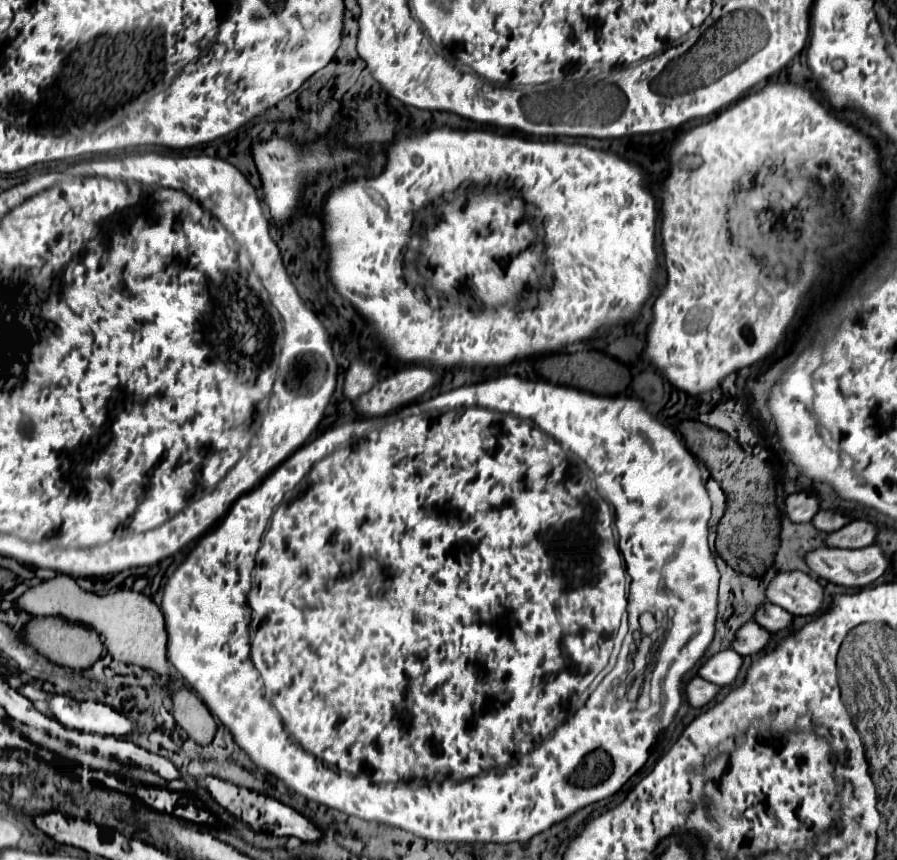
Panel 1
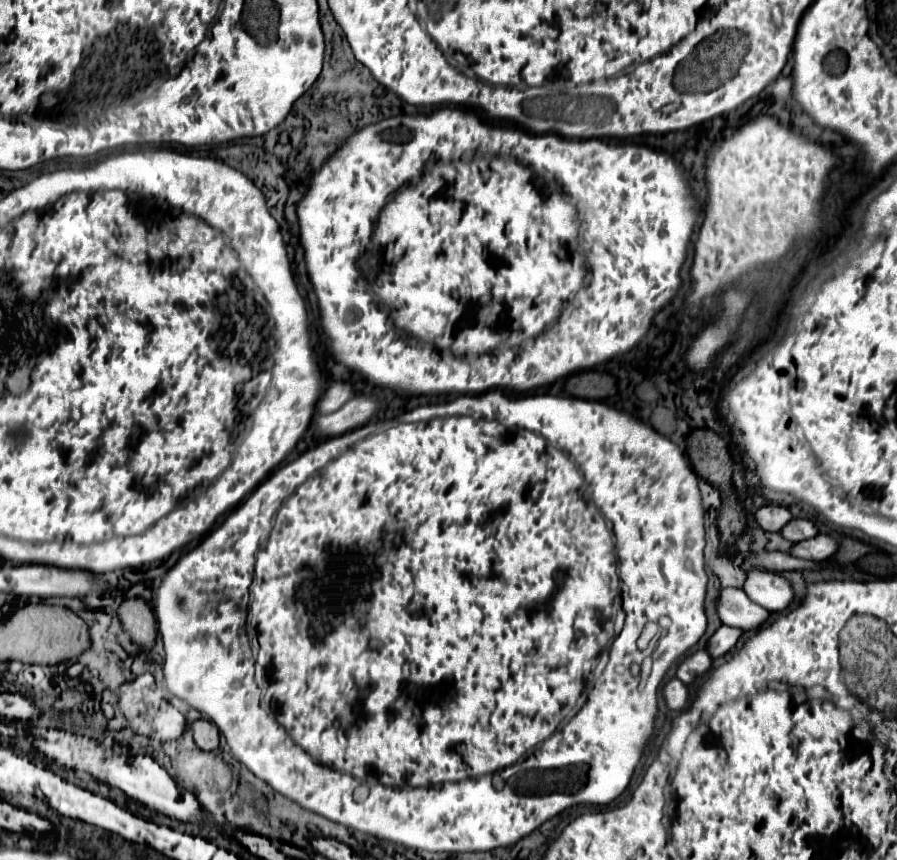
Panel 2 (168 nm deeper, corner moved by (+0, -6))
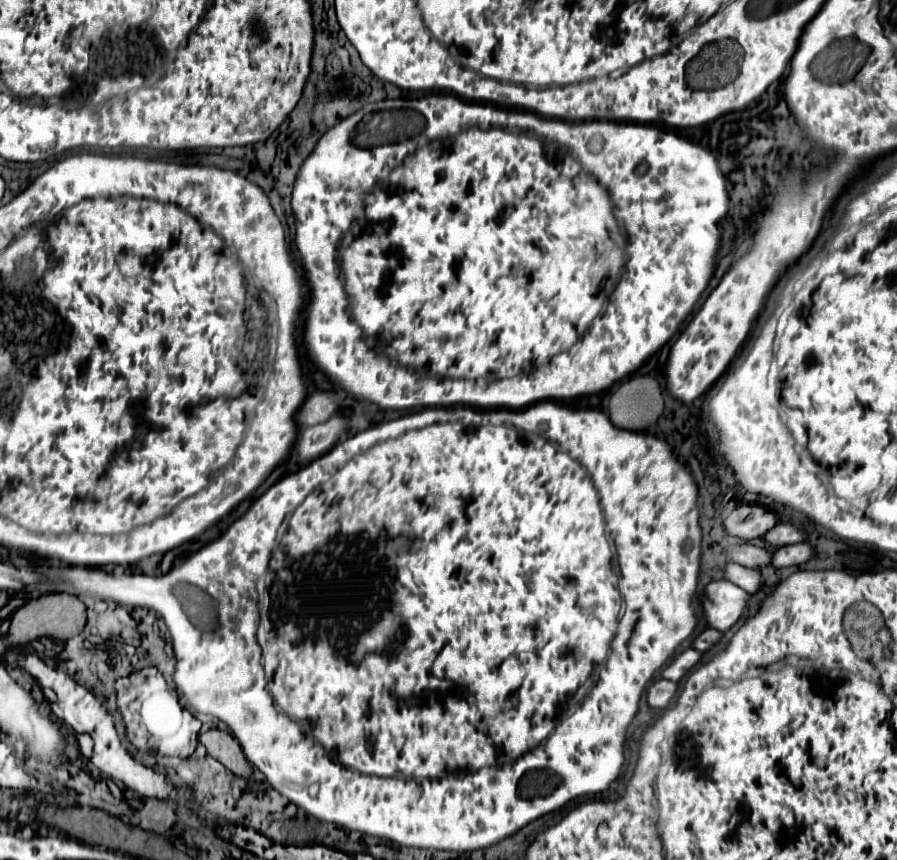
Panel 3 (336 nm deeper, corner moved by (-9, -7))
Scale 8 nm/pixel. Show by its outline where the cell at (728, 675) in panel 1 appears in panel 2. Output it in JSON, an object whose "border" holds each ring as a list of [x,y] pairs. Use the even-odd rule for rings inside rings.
{"border":[[[697,650],[691,656],[687,656],[679,668],[677,668],[677,678],[685,684],[691,684],[697,676],[707,672],[711,668],[711,656],[705,650]]]}

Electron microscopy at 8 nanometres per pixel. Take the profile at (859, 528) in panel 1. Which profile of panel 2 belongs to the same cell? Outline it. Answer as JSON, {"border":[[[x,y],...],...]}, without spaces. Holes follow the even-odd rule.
{"border":[[[817,534],[815,538],[811,540],[805,540],[805,542],[799,542],[799,544],[793,544],[789,548],[789,554],[795,556],[795,558],[803,558],[803,560],[813,560],[813,562],[823,562],[827,560],[829,556],[833,556],[837,552],[837,540],[831,538],[831,536],[825,536],[825,534]]]}

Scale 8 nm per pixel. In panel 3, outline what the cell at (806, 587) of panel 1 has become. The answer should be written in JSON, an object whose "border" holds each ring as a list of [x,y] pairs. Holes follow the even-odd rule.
{"border":[[[728,563],[726,565],[726,579],[732,581],[734,585],[742,587],[750,595],[754,595],[756,591],[760,591],[760,587],[764,583],[758,569],[748,569],[748,567],[742,567],[738,563]]]}

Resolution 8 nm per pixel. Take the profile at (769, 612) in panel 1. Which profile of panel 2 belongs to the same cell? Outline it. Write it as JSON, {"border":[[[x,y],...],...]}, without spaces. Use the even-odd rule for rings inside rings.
{"border":[[[721,588],[717,600],[717,616],[725,626],[753,630],[767,620],[769,612],[751,602],[741,588]]]}

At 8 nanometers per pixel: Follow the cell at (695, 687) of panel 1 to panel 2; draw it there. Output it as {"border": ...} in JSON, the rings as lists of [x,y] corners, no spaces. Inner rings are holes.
{"border":[[[671,678],[671,680],[667,680],[663,684],[663,698],[665,698],[667,708],[683,710],[689,704],[689,690],[687,690],[687,686],[681,680]]]}

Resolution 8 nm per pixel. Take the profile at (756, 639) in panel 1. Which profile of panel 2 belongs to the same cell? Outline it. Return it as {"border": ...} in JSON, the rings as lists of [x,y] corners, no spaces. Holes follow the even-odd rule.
{"border":[[[719,626],[717,632],[709,638],[705,650],[707,650],[713,658],[723,656],[725,652],[729,652],[729,650],[737,644],[739,638],[741,638],[741,630],[729,628],[729,626]]]}

